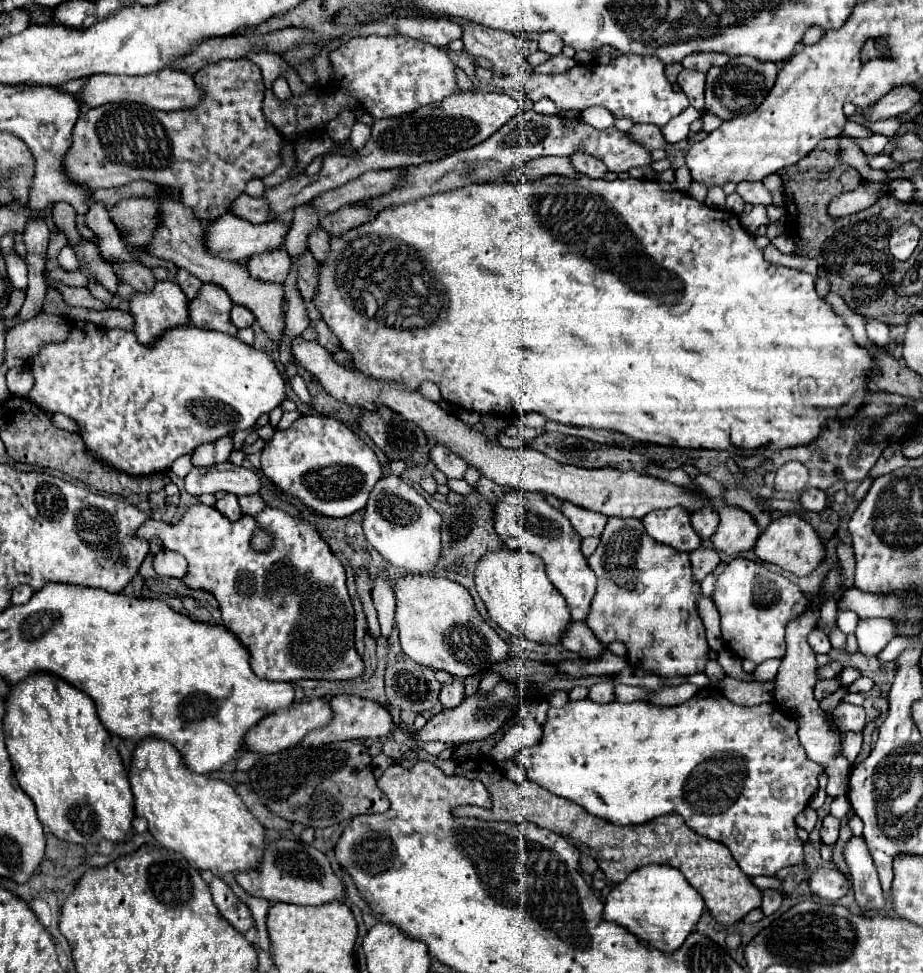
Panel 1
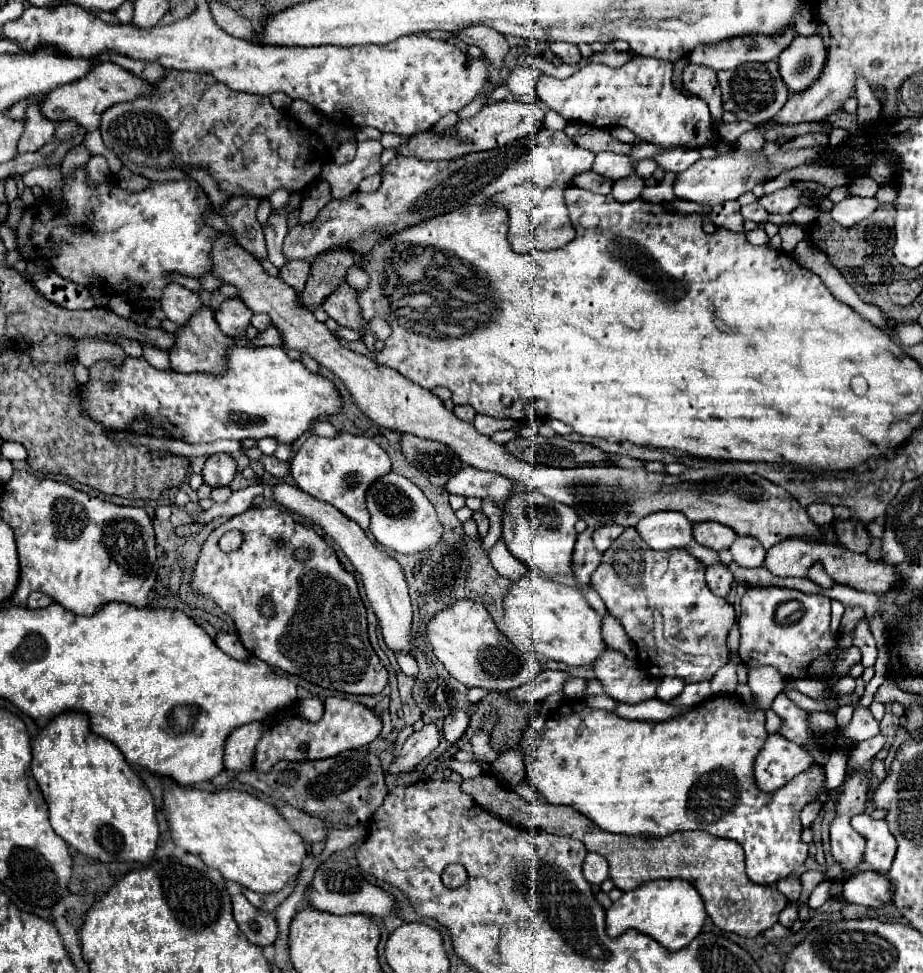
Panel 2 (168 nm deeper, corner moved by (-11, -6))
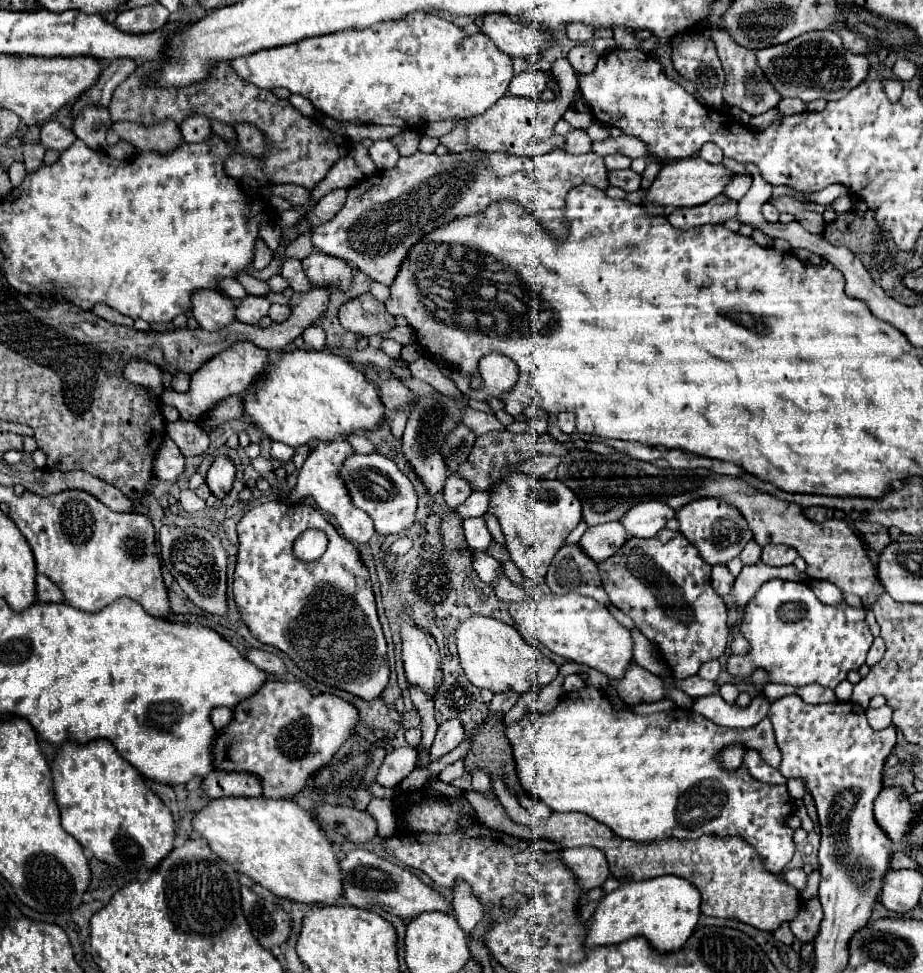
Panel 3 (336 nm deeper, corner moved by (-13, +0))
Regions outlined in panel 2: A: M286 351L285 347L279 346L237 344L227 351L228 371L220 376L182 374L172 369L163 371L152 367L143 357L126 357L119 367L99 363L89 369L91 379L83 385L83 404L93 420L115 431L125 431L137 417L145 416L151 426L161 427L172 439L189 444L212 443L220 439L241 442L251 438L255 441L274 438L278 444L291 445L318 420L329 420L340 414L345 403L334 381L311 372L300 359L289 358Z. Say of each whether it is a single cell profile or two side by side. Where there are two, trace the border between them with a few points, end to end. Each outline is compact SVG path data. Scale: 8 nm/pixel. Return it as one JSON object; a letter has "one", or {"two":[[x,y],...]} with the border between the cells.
{"A":"one"}

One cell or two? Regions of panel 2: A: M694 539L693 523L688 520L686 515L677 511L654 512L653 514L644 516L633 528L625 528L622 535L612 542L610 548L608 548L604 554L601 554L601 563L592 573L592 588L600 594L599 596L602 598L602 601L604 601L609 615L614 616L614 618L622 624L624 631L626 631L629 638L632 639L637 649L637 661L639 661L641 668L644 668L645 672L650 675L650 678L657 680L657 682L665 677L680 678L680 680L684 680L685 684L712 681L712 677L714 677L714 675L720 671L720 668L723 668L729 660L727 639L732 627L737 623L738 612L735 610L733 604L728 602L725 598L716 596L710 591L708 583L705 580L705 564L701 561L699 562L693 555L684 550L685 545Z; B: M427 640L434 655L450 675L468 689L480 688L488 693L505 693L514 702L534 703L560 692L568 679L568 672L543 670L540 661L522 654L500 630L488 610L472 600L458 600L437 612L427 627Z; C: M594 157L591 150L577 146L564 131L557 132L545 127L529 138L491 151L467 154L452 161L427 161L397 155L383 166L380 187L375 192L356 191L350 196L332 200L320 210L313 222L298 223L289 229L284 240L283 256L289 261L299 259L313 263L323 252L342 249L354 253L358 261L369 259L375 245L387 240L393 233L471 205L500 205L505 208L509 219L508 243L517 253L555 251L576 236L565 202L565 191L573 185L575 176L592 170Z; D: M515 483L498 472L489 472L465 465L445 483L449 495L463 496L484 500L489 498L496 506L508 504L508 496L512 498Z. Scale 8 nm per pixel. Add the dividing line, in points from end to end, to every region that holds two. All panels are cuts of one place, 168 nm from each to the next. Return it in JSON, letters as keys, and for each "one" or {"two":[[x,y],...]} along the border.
{"A":{"two":[[634,527],[639,537],[651,548],[683,550]]},"B":{"two":[[543,671],[532,681],[513,687],[505,693]]},"C":"one","D":"one"}

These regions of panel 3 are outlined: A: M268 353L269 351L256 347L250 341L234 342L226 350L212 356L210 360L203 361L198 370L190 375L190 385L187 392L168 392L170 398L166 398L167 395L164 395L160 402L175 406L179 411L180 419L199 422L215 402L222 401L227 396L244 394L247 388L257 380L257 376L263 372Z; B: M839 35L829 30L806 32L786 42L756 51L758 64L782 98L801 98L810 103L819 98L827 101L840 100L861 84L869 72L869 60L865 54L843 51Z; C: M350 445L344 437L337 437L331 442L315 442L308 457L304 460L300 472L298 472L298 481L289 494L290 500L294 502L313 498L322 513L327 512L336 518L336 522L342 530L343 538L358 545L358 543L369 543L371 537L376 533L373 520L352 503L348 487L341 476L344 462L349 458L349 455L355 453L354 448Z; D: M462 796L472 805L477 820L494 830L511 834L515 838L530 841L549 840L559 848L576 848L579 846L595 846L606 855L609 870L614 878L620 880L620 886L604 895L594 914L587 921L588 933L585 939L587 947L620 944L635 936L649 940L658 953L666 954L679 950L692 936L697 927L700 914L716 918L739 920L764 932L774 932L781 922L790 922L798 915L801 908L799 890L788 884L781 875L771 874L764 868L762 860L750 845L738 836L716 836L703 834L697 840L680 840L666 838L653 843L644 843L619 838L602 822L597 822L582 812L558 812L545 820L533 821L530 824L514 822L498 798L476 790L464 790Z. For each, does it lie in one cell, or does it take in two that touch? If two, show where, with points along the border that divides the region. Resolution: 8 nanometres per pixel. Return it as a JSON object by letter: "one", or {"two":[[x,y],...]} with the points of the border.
{"A":"one","B":"one","C":"one","D":{"two":[[621,883],[667,873],[684,877],[698,890],[701,913]]}}

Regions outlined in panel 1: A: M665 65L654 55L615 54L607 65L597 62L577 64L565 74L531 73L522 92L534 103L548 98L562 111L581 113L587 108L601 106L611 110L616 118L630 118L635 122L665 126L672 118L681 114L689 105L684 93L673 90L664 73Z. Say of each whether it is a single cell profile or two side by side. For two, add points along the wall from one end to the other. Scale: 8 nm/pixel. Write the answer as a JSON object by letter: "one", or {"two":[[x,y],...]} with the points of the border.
{"A":"one"}

